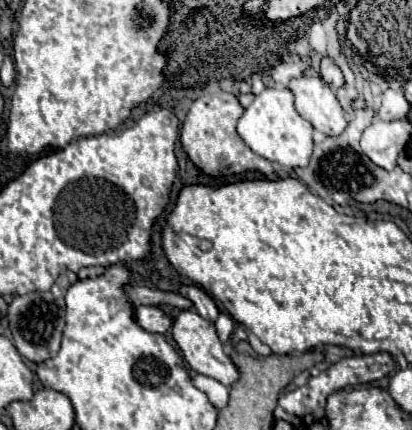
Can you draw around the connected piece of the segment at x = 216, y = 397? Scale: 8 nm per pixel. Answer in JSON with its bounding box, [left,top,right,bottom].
[194,375,228,410]

